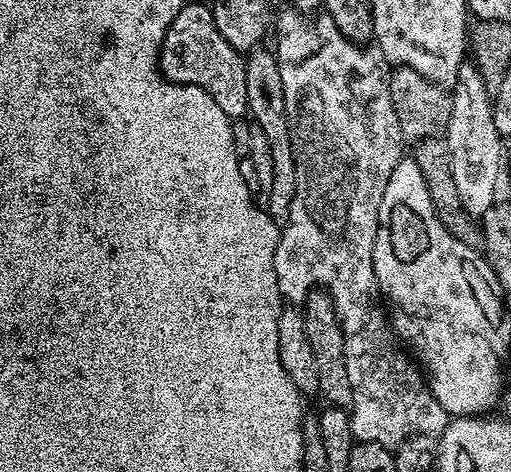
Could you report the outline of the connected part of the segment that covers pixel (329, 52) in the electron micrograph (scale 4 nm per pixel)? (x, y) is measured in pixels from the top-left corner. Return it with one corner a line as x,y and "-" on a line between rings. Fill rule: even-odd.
355,42
330,45
330,49
321,50
322,57
306,61
302,69
286,69
286,73
280,73
296,159
296,195
290,217
280,229
274,266
276,283
287,302
305,302
306,296
319,287
334,300
344,335
348,380
352,382
354,403
349,415
355,441
397,447
409,437
437,438
446,430
448,415
432,395
421,368
400,348
388,313
382,310
384,298
374,274
378,212
384,187
388,187
396,163
404,156
404,138
392,107
388,73
385,68
382,70
383,58
373,48
366,48
370,47

